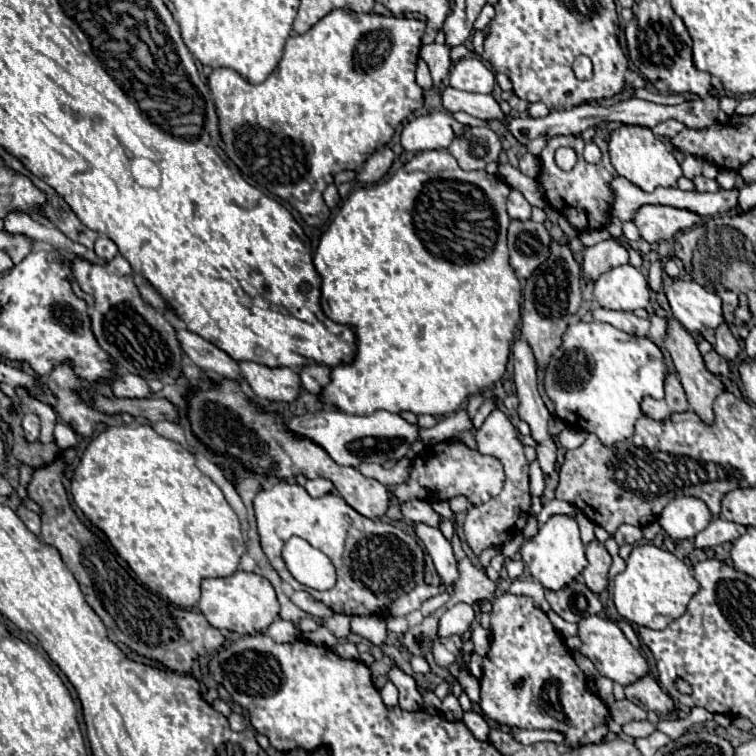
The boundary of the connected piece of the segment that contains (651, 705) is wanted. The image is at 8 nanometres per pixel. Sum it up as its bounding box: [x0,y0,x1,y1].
[626,677,674,715]

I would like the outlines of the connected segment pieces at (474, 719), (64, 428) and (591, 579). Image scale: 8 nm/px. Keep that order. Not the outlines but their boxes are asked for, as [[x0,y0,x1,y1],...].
[[462,711,490,741],[54,423,76,449],[582,539,612,593]]

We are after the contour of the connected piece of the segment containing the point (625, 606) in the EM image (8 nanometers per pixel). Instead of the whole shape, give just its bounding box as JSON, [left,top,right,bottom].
[614,543,700,629]

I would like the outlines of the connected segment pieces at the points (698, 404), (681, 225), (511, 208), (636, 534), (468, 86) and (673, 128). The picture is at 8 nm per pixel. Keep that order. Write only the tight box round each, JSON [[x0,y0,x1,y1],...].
[[662,317,724,423],[634,205,702,243],[506,189,532,221],[614,525,642,545],[450,57,496,93],[652,119,684,137]]

